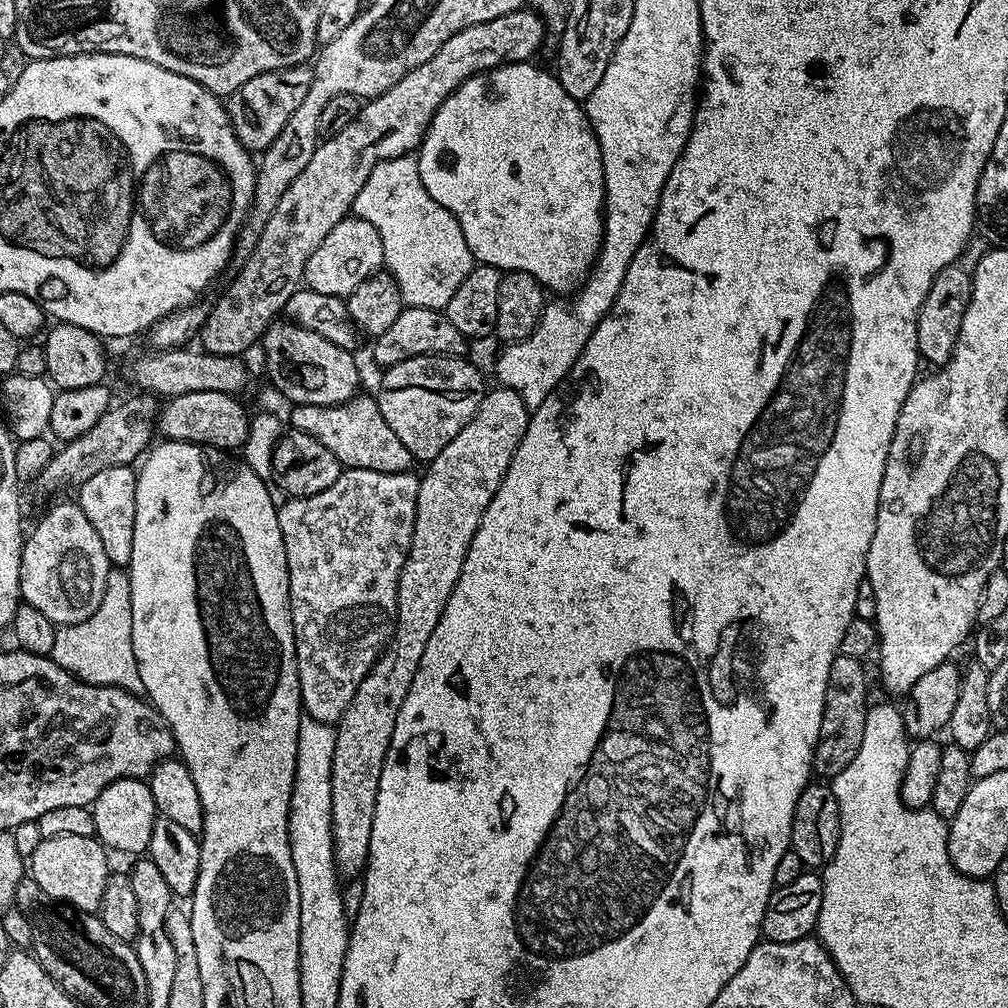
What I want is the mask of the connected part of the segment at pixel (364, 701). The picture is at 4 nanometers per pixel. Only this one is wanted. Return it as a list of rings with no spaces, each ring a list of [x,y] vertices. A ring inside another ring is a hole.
[[[496,386],[493,392],[492,389],[485,391],[480,409],[470,418],[470,422],[466,422],[466,426],[462,426],[462,430],[458,430],[456,437],[436,455],[420,476],[414,534],[408,557],[402,566],[402,574],[398,578],[396,626],[380,659],[374,662],[366,678],[362,678],[358,690],[354,690],[354,698],[350,698],[350,706],[346,706],[335,725],[334,762],[330,774],[332,849],[337,877],[345,881],[352,880],[355,876],[357,879],[368,866],[370,834],[378,802],[378,782],[382,778],[386,750],[390,750],[390,738],[394,734],[398,710],[402,710],[402,702],[406,702],[406,694],[410,690],[410,682],[414,682],[414,674],[418,674],[426,642],[430,642],[430,634],[434,634],[434,626],[438,626],[438,618],[442,618],[442,610],[446,610],[446,602],[458,582],[458,574],[462,574],[462,562],[478,530],[478,522],[482,522],[482,514],[486,514],[486,506],[490,506],[498,486],[504,481],[518,442],[522,442],[522,434],[526,434],[529,415],[529,409],[524,407],[522,398],[518,398],[514,390]]]

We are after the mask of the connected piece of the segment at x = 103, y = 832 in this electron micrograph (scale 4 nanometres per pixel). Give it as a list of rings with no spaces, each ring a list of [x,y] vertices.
[[[122,778],[110,782],[98,794],[98,798],[92,801],[90,807],[94,818],[95,837],[105,849],[113,853],[129,852],[132,858],[147,853],[150,834],[154,832],[154,822],[158,815],[152,785],[147,779]]]

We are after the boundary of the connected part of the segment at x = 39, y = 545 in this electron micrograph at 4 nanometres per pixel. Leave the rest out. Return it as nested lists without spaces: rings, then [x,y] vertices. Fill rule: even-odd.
[[[79,503],[56,504],[33,526],[32,533],[29,536],[27,533],[24,540],[24,549],[20,551],[20,595],[23,603],[46,614],[52,624],[77,624],[98,610],[98,602],[102,602],[102,594],[106,590],[109,571],[106,550],[102,550],[102,542]]]

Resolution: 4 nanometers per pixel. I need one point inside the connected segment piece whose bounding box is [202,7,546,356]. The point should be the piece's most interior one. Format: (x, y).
(393, 124)

